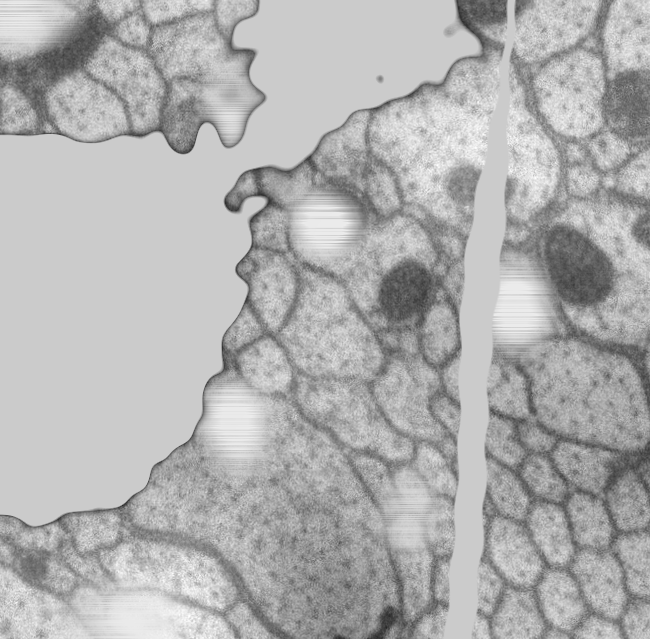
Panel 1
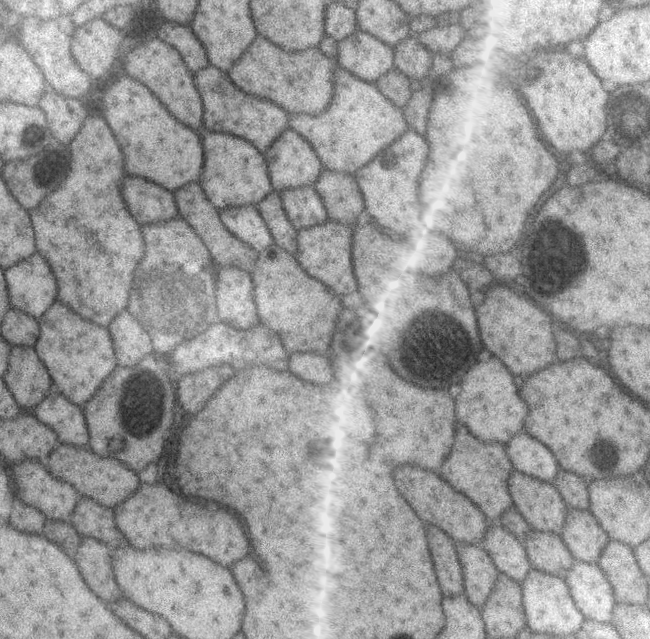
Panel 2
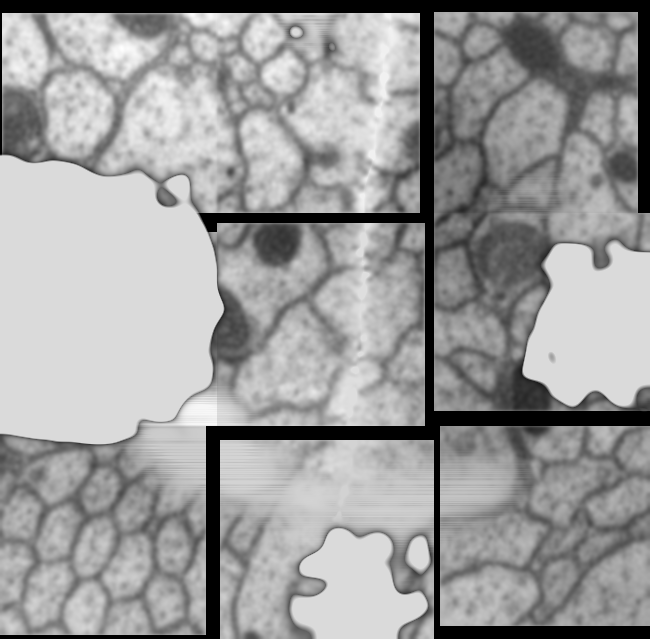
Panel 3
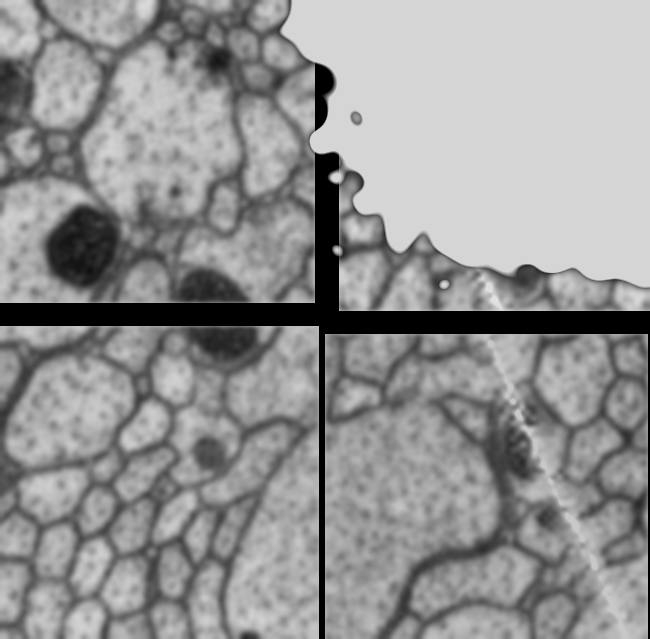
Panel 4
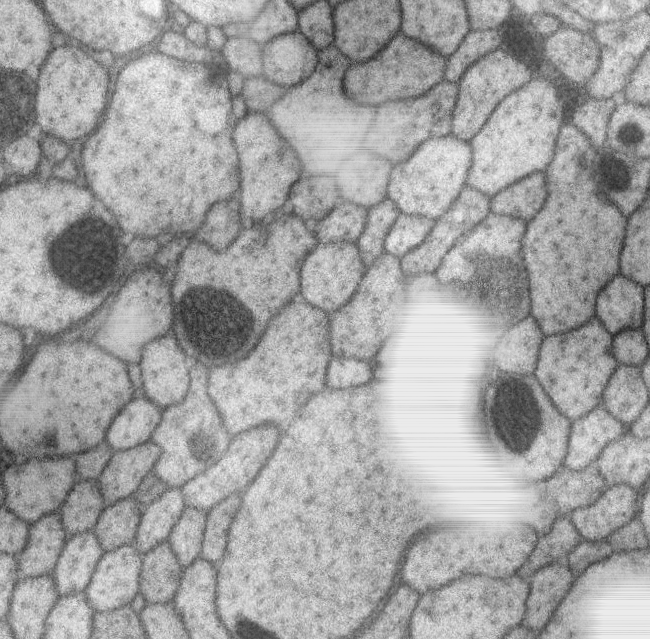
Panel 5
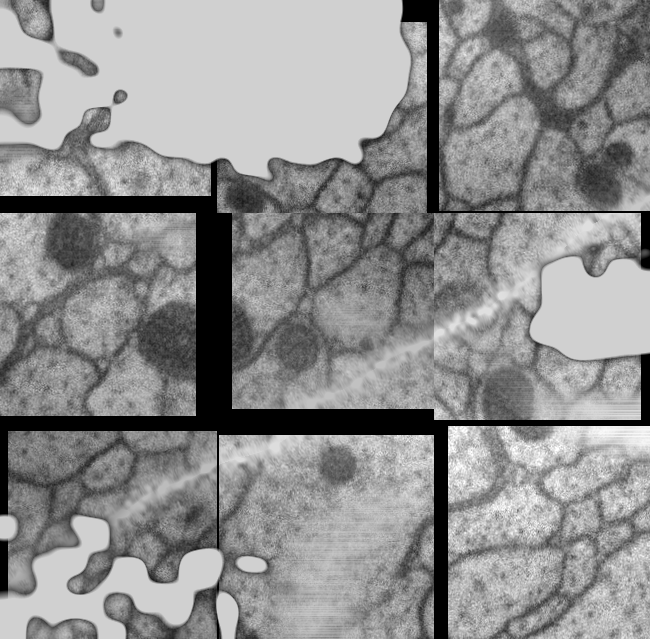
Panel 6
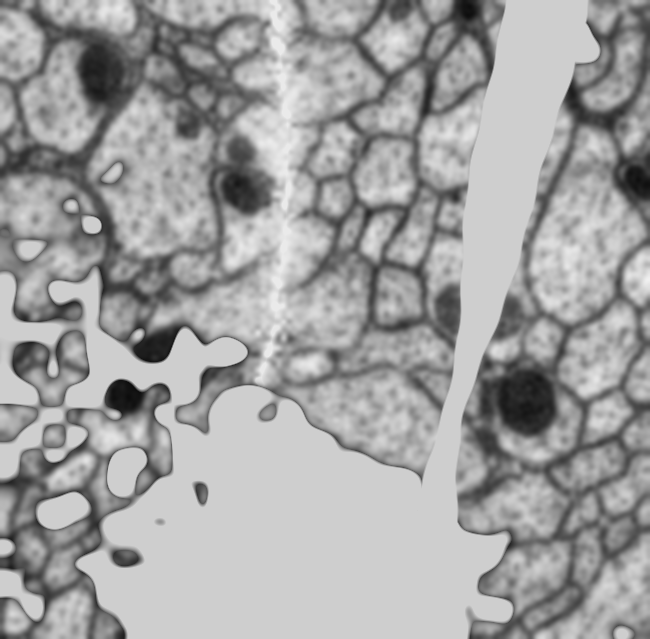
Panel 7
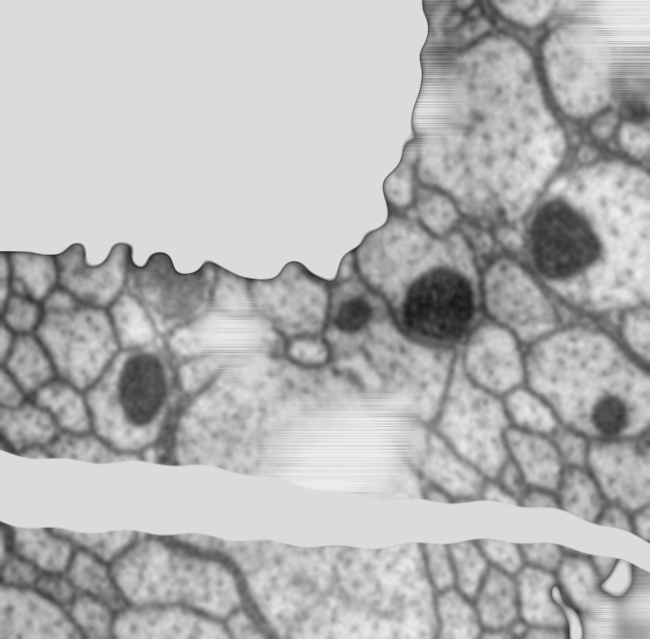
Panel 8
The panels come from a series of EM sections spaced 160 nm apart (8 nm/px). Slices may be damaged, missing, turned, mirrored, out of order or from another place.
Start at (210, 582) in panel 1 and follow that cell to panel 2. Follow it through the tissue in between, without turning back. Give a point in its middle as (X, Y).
(153, 518)

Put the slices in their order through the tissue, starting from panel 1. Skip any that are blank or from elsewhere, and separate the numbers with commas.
1, 3, 4, 5, 8, 2, 6, 7

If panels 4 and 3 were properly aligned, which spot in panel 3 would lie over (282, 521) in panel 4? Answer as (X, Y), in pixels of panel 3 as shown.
(286, 527)

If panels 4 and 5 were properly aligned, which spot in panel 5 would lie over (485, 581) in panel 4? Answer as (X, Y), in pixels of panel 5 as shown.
(483, 558)

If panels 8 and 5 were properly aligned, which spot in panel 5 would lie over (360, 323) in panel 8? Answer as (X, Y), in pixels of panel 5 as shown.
(292, 349)

